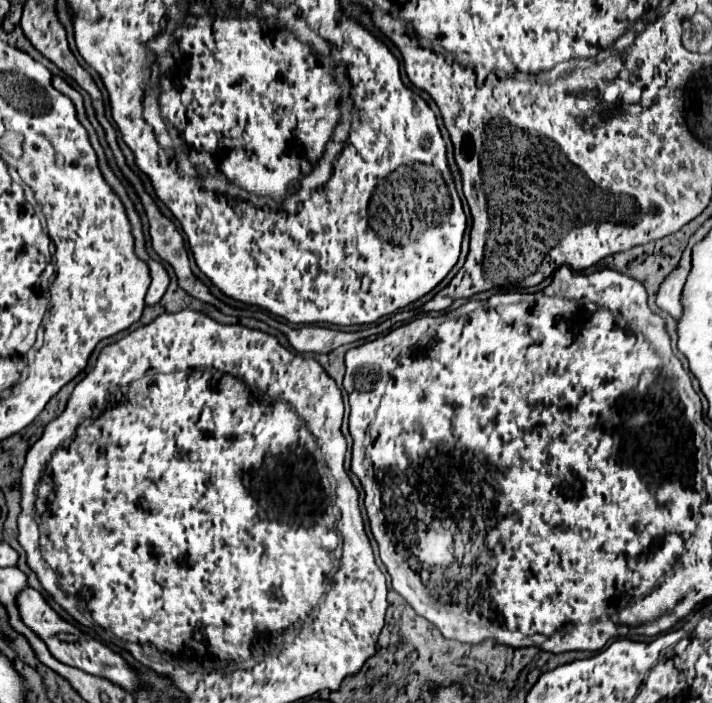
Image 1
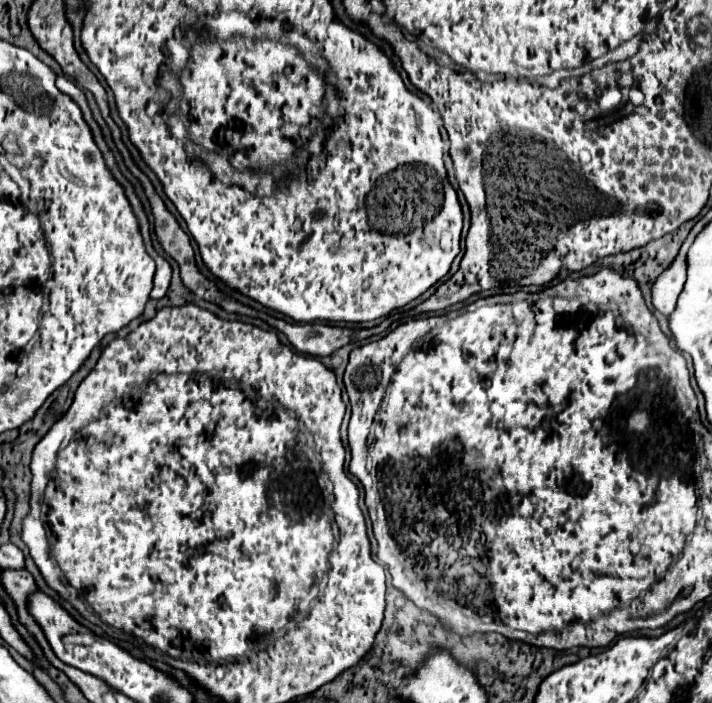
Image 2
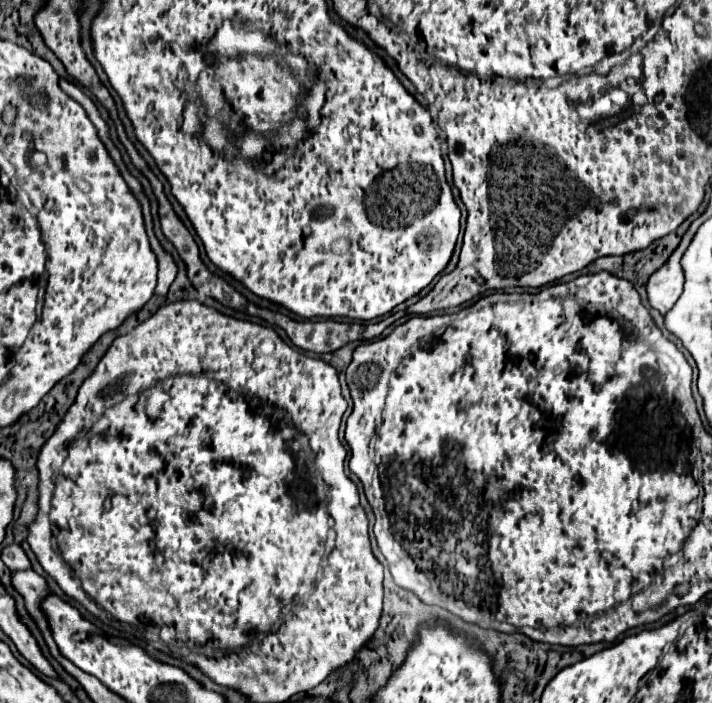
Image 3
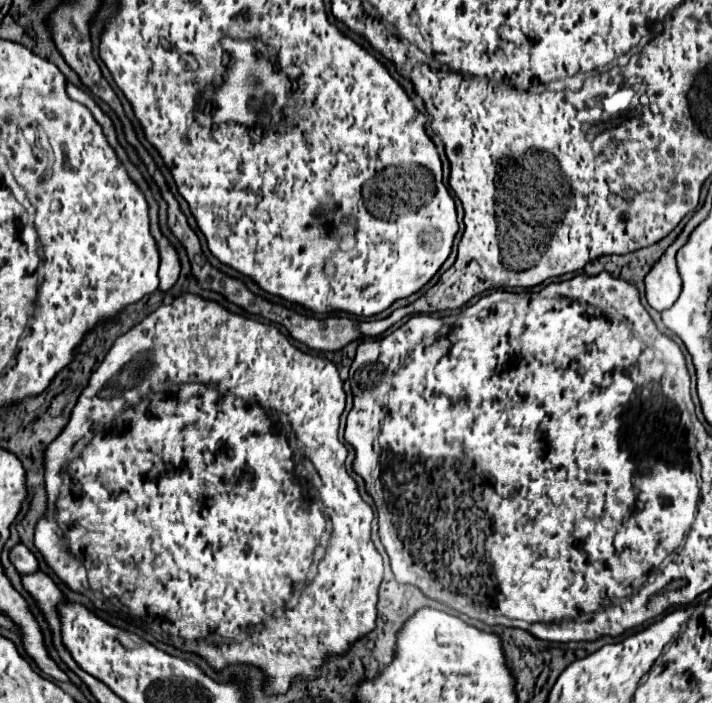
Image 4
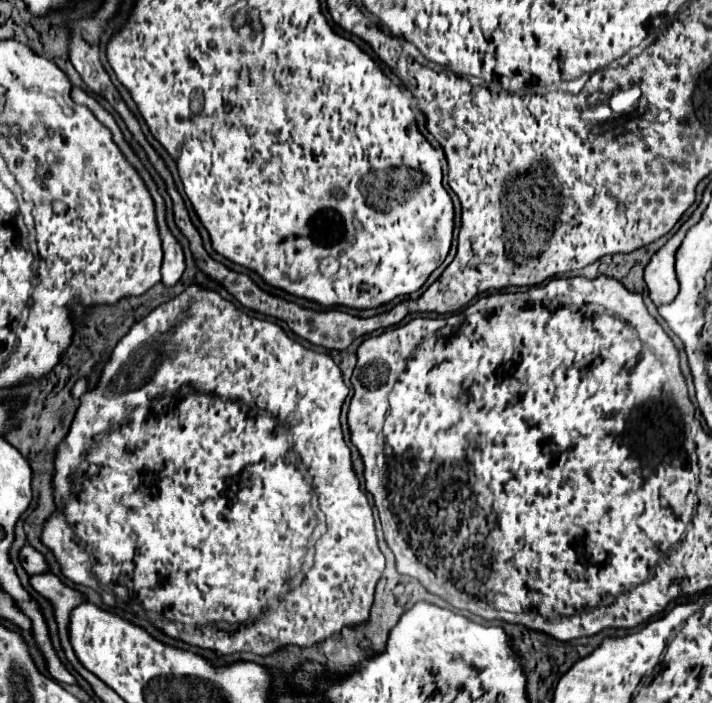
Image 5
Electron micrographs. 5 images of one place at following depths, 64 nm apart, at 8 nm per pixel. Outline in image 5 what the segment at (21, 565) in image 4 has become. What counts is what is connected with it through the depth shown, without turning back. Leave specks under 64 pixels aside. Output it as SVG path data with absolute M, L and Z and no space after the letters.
M24 544L22 550L20 550L20 558L22 558L22 566L24 570L34 576L34 574L42 574L42 572L48 572L48 564L44 560L44 556L34 550L30 544Z

